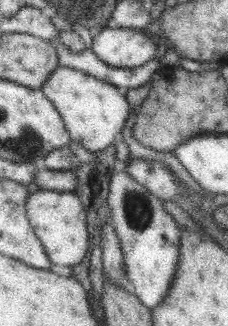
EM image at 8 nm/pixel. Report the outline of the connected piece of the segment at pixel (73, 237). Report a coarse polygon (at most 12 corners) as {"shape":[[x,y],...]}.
{"shape":[[39,188],[27,216],[55,264],[89,254],[85,206]]}

